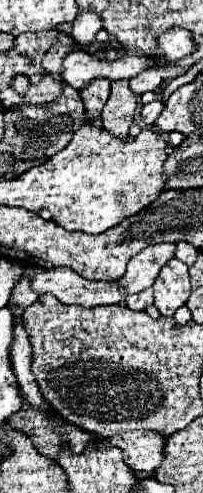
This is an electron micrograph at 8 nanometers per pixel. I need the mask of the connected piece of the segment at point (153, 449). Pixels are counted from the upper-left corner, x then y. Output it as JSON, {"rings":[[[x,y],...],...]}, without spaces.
{"rings":[[[129,431],[113,435],[107,441],[123,451],[123,461],[137,473],[151,475],[161,463],[165,437],[155,431]]]}

